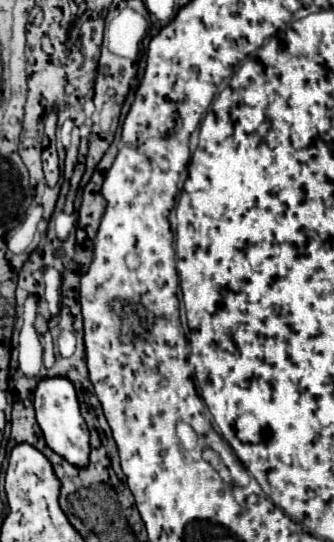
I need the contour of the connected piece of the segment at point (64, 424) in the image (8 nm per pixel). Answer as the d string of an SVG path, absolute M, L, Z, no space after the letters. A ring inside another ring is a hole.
M53 377L53 379L43 379L37 389L35 389L35 413L37 413L37 423L43 431L43 437L47 445L67 459L75 467L87 467L89 465L89 429L85 425L85 419L81 417L79 411L79 401L75 387L69 379L65 377Z

